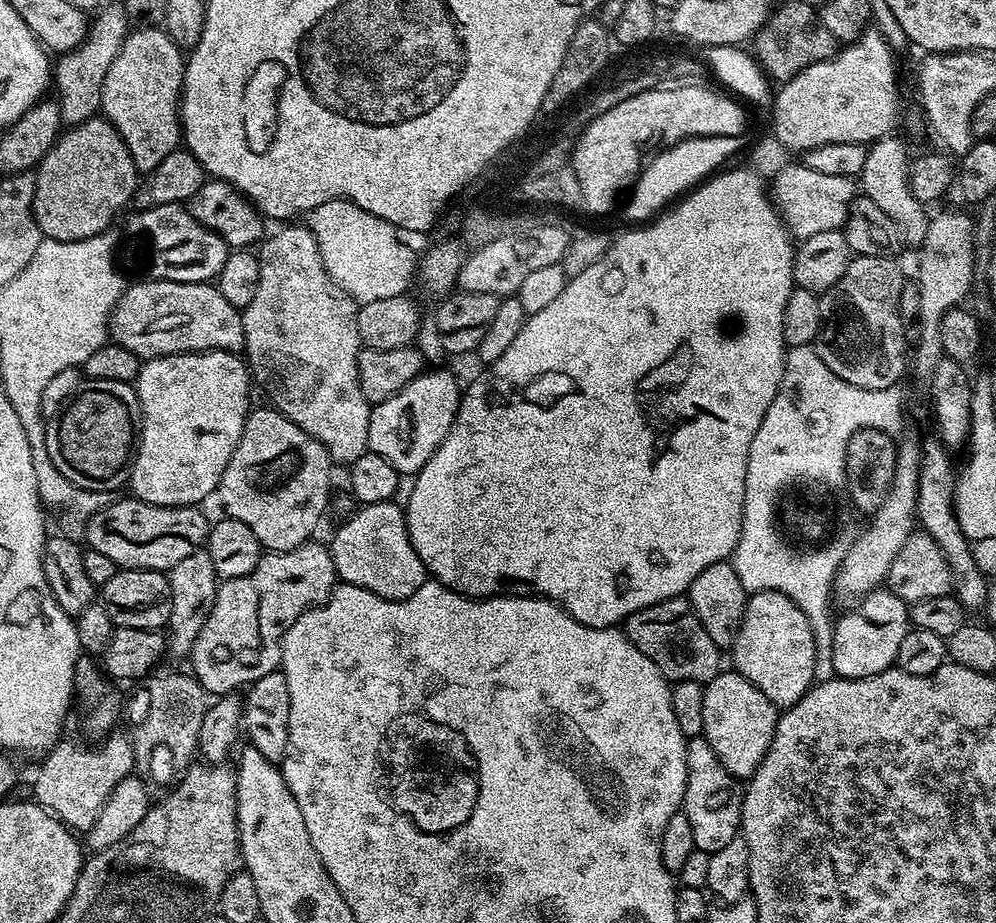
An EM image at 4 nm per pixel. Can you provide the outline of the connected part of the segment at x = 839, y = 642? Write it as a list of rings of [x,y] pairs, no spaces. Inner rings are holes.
[[[887,586],[867,592],[851,607],[852,612],[835,621],[830,661],[830,667],[836,671],[833,673],[841,680],[857,680],[882,674],[887,668],[893,667],[898,658],[898,646],[902,646],[902,638],[906,638],[910,627],[908,610],[909,605]]]

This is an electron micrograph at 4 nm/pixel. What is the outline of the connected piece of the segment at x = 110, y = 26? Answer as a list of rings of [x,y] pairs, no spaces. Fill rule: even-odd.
[[[116,2],[116,4],[108,4],[104,9],[102,8],[95,13],[97,16],[91,17],[87,38],[74,50],[63,53],[55,61],[54,92],[56,88],[57,94],[60,95],[58,103],[61,125],[81,124],[93,119],[100,112],[106,70],[110,70],[114,58],[118,58],[118,50],[122,50],[124,39],[128,37],[130,21],[124,12],[123,3]]]

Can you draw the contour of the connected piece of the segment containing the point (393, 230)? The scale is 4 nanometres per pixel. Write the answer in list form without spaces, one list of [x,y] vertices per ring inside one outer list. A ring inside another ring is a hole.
[[[346,199],[322,202],[322,206],[307,213],[306,227],[316,235],[326,274],[357,305],[405,295],[414,284],[418,252],[404,241],[407,239],[399,228],[370,214],[370,210],[362,210],[362,206]]]

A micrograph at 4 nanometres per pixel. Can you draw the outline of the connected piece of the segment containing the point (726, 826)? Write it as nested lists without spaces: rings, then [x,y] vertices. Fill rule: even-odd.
[[[702,734],[688,740],[686,770],[688,777],[686,778],[686,794],[682,811],[686,814],[686,818],[690,818],[690,830],[694,833],[696,851],[711,854],[722,850],[722,846],[727,846],[730,838],[737,836],[740,830],[740,815],[744,801],[741,781],[732,776],[730,770],[726,770],[726,766],[722,766],[722,762],[718,762],[718,754],[714,754],[710,742],[706,742],[706,738]]]

